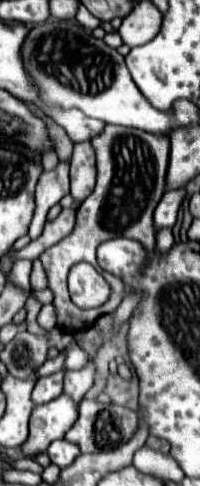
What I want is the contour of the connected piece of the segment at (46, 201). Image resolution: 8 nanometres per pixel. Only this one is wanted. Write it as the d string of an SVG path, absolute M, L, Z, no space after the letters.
M58 164L56 170L44 172L36 186L36 210L28 228L28 236L34 240L42 234L48 210L58 204L70 192L68 184L68 164Z

